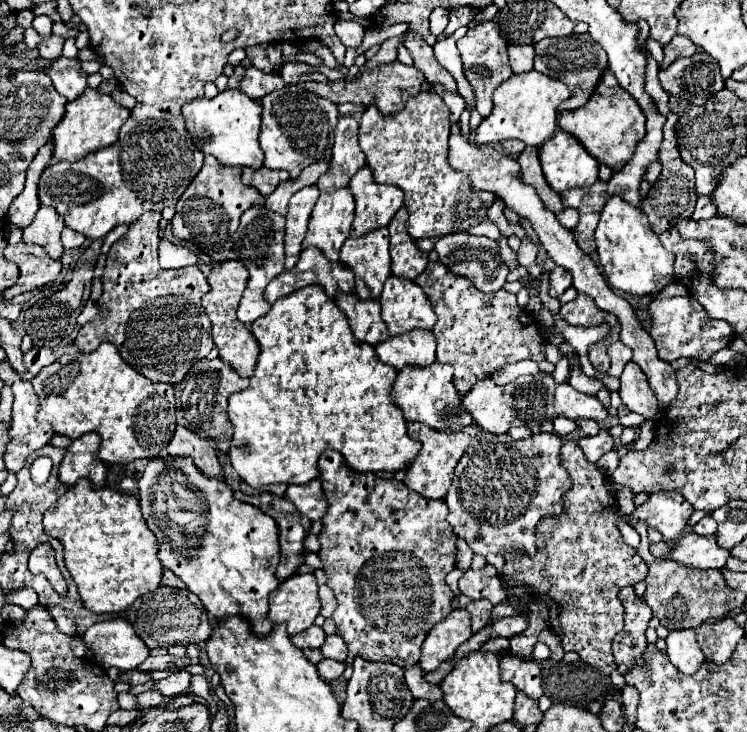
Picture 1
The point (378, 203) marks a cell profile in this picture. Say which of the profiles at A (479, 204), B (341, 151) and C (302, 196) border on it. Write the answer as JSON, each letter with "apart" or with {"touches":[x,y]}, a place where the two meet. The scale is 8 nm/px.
{"A":{"touches":[386,184]},"B":{"touches":[354,175]},"C":"apart"}

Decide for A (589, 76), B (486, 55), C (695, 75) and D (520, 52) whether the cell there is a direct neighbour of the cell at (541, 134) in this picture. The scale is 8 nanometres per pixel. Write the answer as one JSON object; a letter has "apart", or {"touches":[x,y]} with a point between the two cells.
{"A":{"touches":[554,79]},"B":{"touches":[494,92]},"C":"apart","D":{"touches":[523,71]}}

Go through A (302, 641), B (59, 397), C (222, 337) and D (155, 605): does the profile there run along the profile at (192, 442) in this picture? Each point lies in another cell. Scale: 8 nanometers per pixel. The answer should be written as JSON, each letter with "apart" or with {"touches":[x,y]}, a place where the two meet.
{"A":"apart","B":{"touches":[171,437]},"C":"apart","D":"apart"}

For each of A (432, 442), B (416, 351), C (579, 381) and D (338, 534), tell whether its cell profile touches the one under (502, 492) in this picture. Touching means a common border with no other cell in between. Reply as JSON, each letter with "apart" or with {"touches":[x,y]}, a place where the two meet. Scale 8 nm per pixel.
{"A":{"touches":[458,461]},"B":"apart","C":"apart","D":{"touches":[448,521]}}

